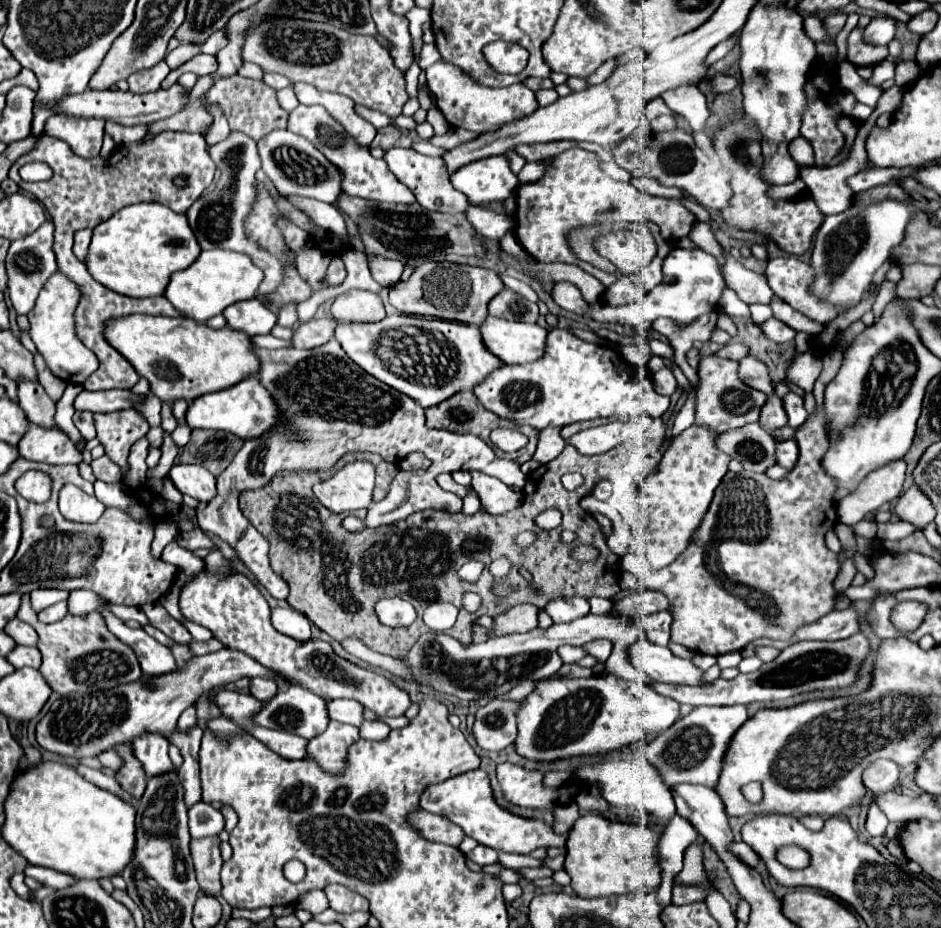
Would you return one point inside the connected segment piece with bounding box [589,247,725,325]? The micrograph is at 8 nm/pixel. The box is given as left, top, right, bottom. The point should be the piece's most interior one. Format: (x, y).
(692, 284)

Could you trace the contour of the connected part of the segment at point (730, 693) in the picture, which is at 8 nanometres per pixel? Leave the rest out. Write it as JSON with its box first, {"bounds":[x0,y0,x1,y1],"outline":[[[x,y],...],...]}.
{"bounds":[657,633,871,707],"outline":[[[857,633],[849,639],[841,641],[805,641],[793,643],[781,651],[781,655],[765,663],[755,673],[739,673],[735,679],[715,679],[711,685],[675,685],[675,683],[657,683],[657,691],[665,697],[673,697],[679,703],[687,703],[691,707],[697,705],[737,705],[737,703],[753,703],[753,701],[777,701],[793,695],[809,693],[809,691],[825,691],[849,687],[857,681],[863,659],[871,653],[869,639],[863,633]]]}

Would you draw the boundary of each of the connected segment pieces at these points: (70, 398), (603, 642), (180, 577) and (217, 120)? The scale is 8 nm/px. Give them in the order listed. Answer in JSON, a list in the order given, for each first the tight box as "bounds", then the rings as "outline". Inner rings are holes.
[{"bounds":[55,383,83,445],"outline":[[[68,383],[61,399],[56,403],[55,422],[77,445],[81,434],[75,427],[72,417],[75,413],[73,403],[76,396],[83,390],[83,385]]]},{"bounds":[583,639,613,663],"outline":[[[597,639],[597,641],[593,641],[593,643],[585,643],[583,647],[585,647],[585,651],[589,651],[589,655],[593,655],[599,663],[605,663],[607,657],[611,655],[613,643],[607,641],[607,639]]]},{"bounds":[161,541,205,587],"outline":[[[171,541],[171,543],[163,549],[161,559],[177,567],[177,581],[179,581],[179,587],[183,587],[183,585],[185,585],[185,583],[195,575],[195,573],[199,573],[199,571],[201,571],[201,567],[205,565],[201,557],[195,557],[189,549],[179,547],[175,541]],[[183,567],[187,567],[187,569],[191,567],[193,571],[191,571],[189,575],[183,575]]]},{"bounds":[207,103,229,143],"outline":[[[211,103],[207,109],[213,115],[213,127],[207,135],[207,143],[217,143],[229,135],[229,125],[225,115],[221,115],[221,107],[217,107],[217,103]]]}]

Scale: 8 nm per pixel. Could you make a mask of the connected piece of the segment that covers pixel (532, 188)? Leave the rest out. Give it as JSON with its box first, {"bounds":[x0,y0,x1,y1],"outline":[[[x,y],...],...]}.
{"bounds":[515,147,697,287],"outline":[[[573,147],[563,151],[561,155],[553,157],[551,169],[545,173],[543,179],[535,183],[519,185],[517,189],[517,209],[515,209],[515,237],[523,245],[523,249],[537,261],[563,261],[575,263],[593,277],[597,277],[605,287],[613,285],[619,277],[615,273],[601,271],[591,263],[585,263],[575,257],[573,249],[569,247],[569,233],[583,225],[609,225],[609,223],[643,223],[653,221],[659,225],[661,235],[665,241],[687,237],[697,223],[697,217],[679,201],[679,199],[665,199],[653,197],[649,193],[637,191],[631,183],[621,183],[607,177],[595,153],[583,151]]]}

